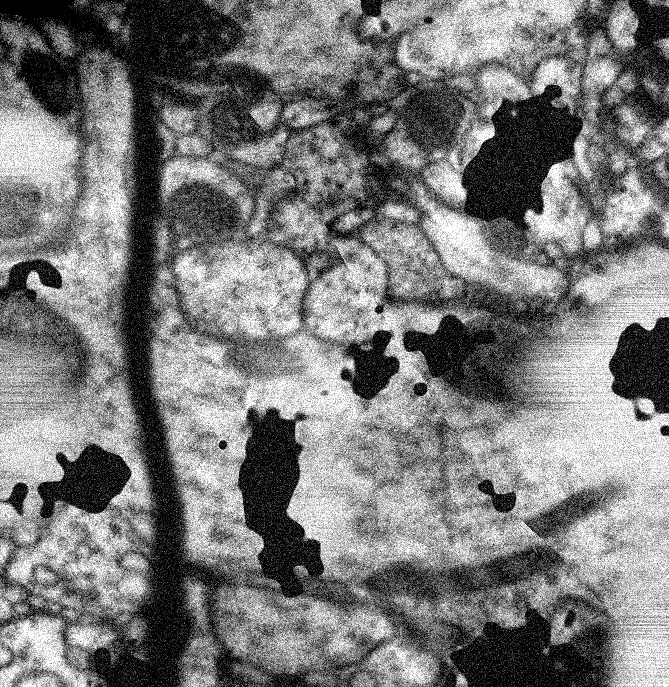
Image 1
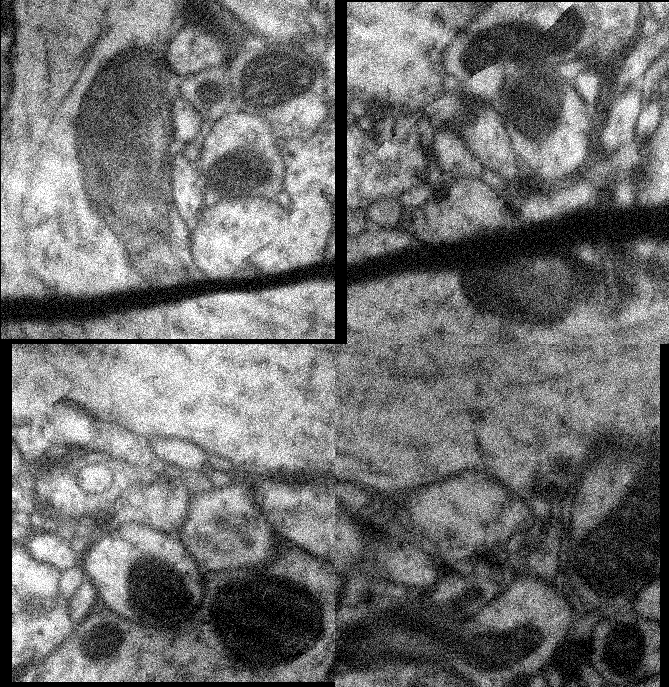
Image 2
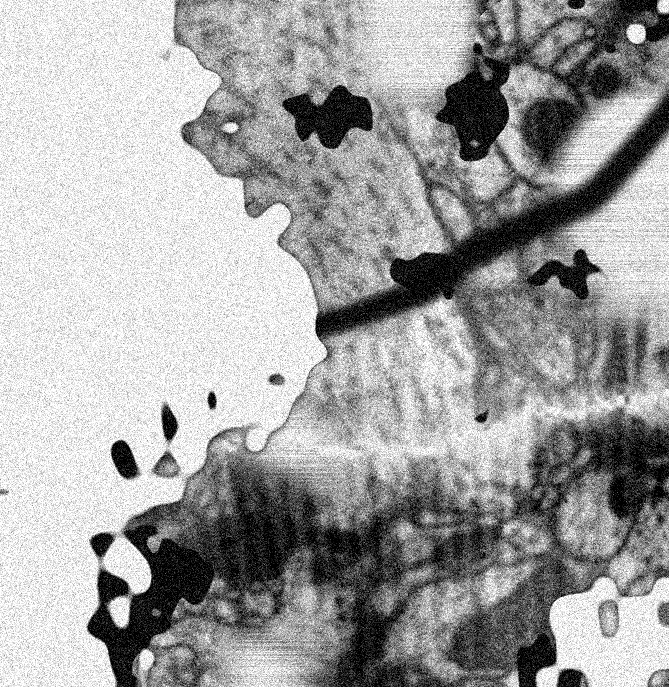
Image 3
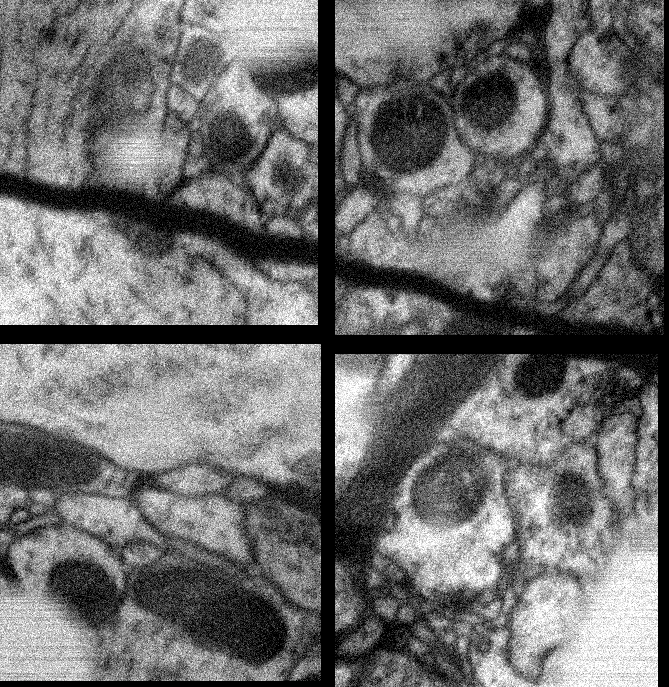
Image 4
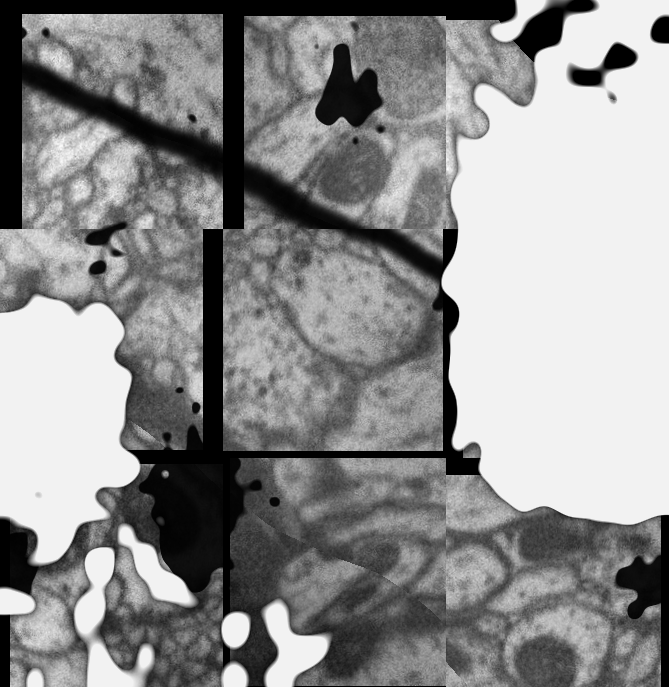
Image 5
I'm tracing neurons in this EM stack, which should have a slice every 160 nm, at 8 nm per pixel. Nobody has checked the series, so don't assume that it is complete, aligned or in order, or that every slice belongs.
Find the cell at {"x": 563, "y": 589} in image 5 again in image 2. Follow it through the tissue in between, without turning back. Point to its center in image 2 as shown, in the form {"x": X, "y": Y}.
{"x": 165, "y": 506}

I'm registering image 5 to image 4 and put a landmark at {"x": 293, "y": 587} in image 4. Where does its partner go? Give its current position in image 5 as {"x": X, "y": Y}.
{"x": 312, "y": 619}

